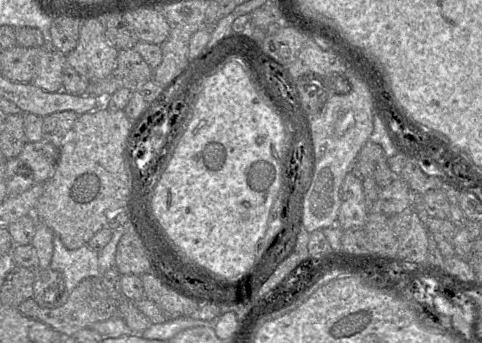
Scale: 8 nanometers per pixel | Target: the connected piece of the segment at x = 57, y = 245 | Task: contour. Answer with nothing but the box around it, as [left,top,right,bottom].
[49,235,101,294]

